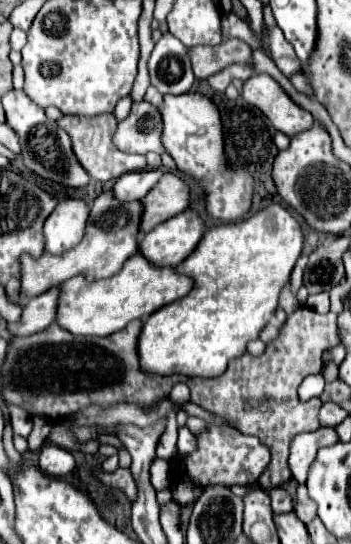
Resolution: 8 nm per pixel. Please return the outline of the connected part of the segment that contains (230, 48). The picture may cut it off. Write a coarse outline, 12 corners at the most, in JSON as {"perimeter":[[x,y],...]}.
{"perimeter":[[240,39],[192,47],[196,79],[236,63],[254,67],[252,49]]}

